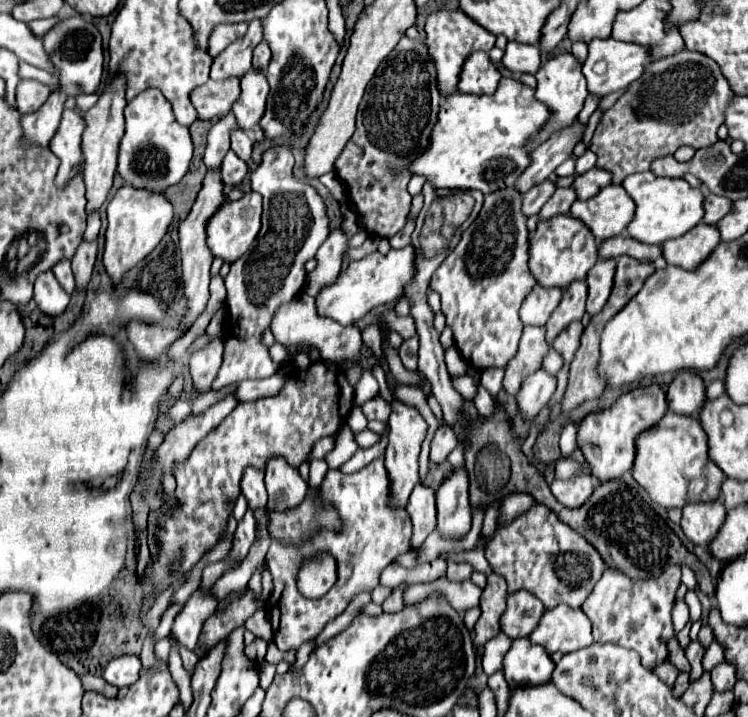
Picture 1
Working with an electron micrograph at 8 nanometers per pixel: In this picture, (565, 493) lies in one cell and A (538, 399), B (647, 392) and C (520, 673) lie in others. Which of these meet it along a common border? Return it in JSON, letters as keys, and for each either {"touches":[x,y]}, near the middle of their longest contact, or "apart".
{"A":"apart","B":{"touches":[592,476]},"C":"apart"}

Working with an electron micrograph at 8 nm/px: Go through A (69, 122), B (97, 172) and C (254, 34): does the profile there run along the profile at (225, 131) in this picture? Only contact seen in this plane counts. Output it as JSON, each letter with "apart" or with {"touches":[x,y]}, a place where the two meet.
{"A":"apart","B":"apart","C":"apart"}

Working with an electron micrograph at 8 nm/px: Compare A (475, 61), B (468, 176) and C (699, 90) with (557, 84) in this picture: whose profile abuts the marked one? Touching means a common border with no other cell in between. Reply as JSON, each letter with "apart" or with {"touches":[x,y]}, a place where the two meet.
{"A":"apart","B":{"touches":[545,121]},"C":"apart"}

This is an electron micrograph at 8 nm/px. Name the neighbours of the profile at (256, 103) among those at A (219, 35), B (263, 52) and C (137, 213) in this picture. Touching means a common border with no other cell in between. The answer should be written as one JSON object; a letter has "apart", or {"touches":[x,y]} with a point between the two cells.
{"A":"apart","B":{"touches":[258,69]},"C":"apart"}

